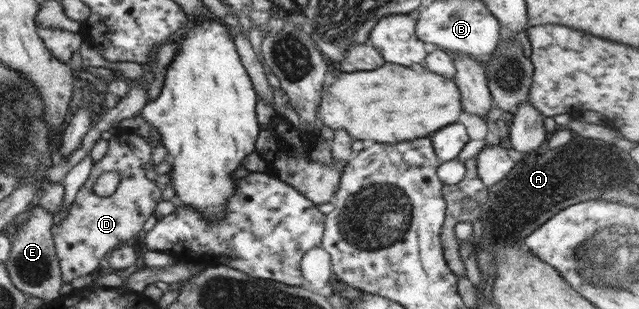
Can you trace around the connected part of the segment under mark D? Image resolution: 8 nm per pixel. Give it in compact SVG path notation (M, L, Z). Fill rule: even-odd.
M116 131L108 140L105 156L93 165L65 218L52 226L63 282L69 283L79 276L94 274L99 260L107 252L135 238L141 232L144 222L154 214L155 207L162 200L162 188L149 174L152 154L153 147L143 137L129 132ZM113 170L117 170L122 178L111 196L101 198L93 191L93 186L103 172Z

